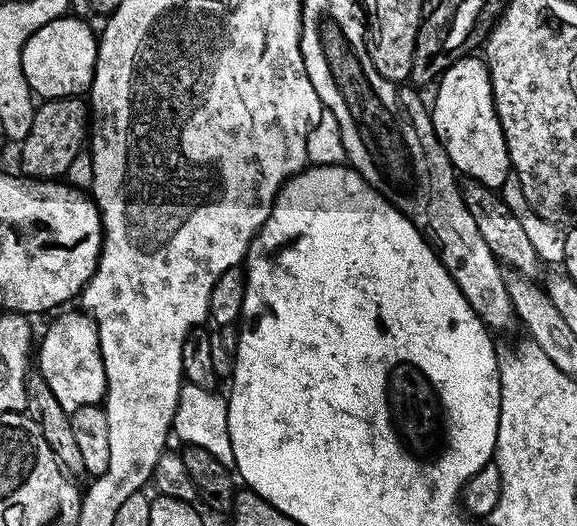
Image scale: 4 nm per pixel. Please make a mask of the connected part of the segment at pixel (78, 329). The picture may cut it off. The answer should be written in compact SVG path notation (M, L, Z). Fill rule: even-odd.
M59 312L54 322L46 329L42 337L42 346L36 349L36 369L52 387L52 395L56 395L56 403L71 414L85 405L97 405L106 395L106 376L102 352L98 346L98 328L94 320L85 312Z

